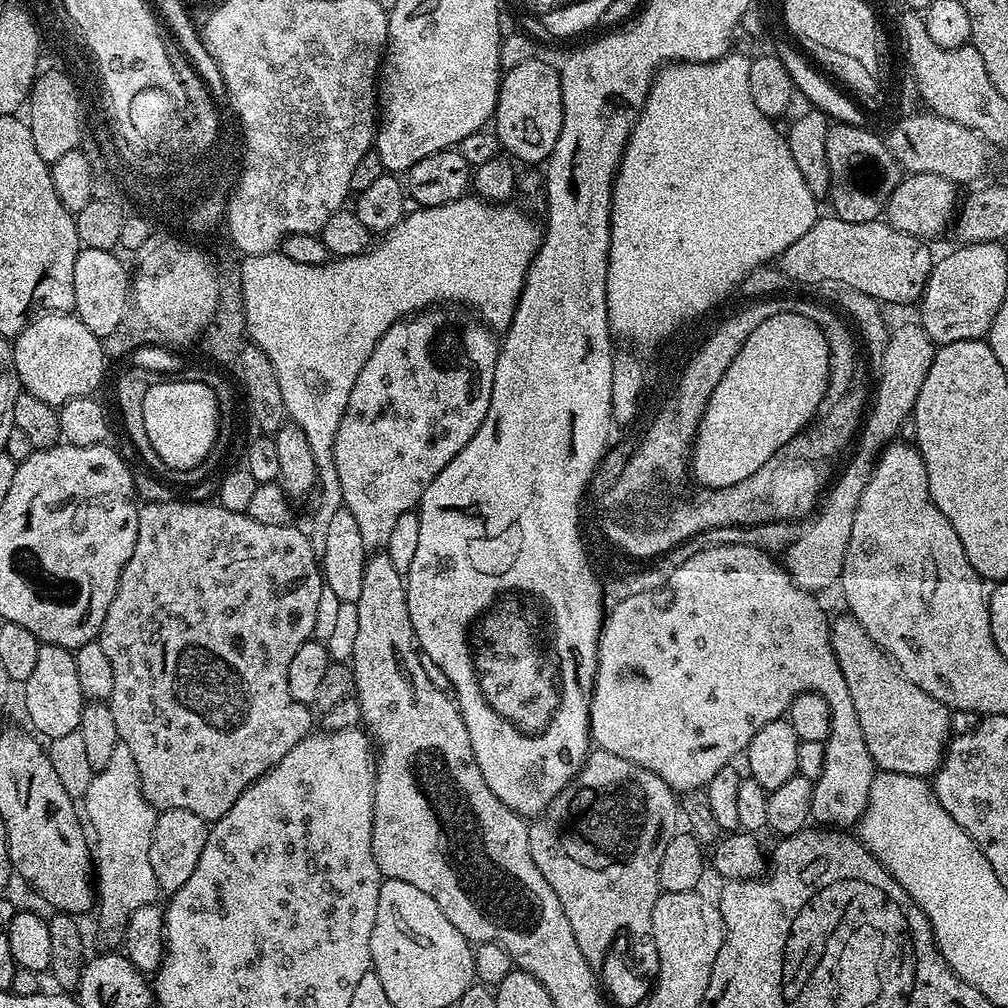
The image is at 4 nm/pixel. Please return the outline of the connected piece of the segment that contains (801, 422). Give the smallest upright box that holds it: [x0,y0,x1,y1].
[690,313,832,490]

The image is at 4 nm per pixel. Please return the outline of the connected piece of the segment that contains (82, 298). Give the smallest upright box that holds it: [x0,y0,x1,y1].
[74,248,130,338]

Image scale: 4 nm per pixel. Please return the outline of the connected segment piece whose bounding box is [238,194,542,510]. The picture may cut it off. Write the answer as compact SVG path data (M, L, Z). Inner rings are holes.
M475 194L463 196L460 200L446 202L446 206L430 206L429 208L417 207L416 212L409 211L403 220L398 221L389 232L383 233L381 244L373 243L367 251L357 256L339 257L329 259L326 264L318 266L302 266L302 262L294 262L281 254L279 251L258 254L257 256L244 256L244 265L240 268L238 283L241 294L238 297L239 303L244 303L244 314L242 314L243 325L246 329L246 336L253 344L270 358L270 366L274 366L274 374L278 374L278 387L282 390L282 402L287 419L302 430L309 443L310 450L316 459L316 475L318 486L327 487L327 497L330 498L330 506L333 510L341 507L340 483L338 482L338 470L332 461L332 447L334 446L334 434L338 430L338 422L342 420L342 414L346 410L346 402L350 402L350 390L354 390L354 382L358 382L358 374L362 366L366 366L366 358L378 346L382 334L390 330L398 321L409 316L415 316L433 306L463 306L479 316L489 328L497 333L507 332L512 316L516 313L516 307L520 296L524 292L526 274L530 270L532 260L536 257L536 251L540 249L542 239L542 228L535 224L526 213L520 208L511 208L511 203L494 204L491 200L482 200Z

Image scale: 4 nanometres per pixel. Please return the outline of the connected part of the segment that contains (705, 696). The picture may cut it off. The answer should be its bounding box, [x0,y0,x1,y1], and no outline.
[590,544,862,794]

